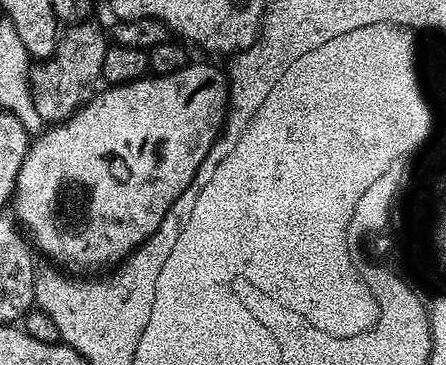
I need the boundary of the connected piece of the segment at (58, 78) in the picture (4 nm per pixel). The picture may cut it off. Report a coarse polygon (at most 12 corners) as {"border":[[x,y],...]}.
{"border":[[73,24],[31,70],[45,123],[63,123],[98,92],[106,33]]}

